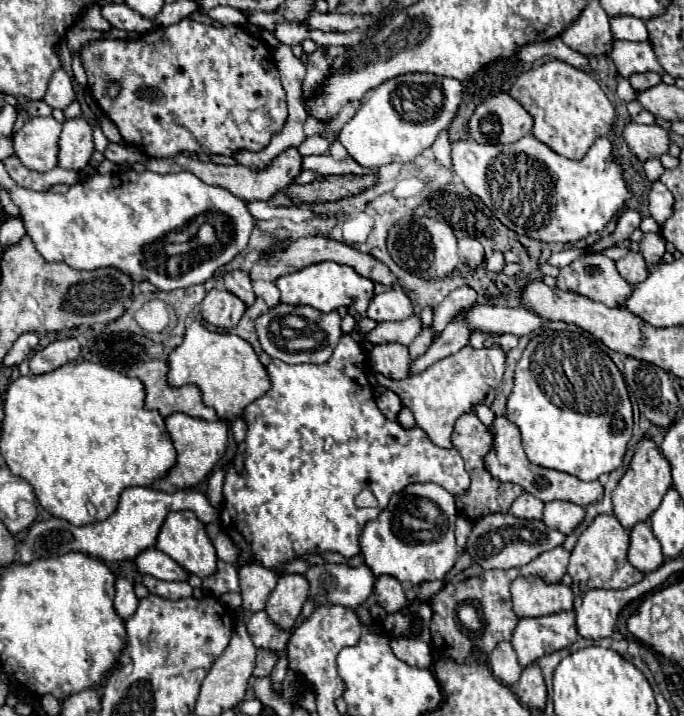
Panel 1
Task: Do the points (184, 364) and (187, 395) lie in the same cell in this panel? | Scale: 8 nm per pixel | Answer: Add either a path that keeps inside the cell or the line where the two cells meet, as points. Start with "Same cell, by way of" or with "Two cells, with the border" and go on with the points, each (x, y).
Two cells, with the border (166, 358), (169, 364), (169, 372), (167, 373), (168, 384), (174, 388), (181, 388), (185, 385), (198, 386), (203, 394), (204, 404), (212, 408)

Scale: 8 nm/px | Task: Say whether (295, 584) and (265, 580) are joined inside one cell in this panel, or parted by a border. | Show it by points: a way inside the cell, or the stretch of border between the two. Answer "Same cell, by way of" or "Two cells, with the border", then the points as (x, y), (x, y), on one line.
Two cells, with the border (264, 609), (268, 596), (276, 589), (276, 584), (278, 583), (279, 576)

